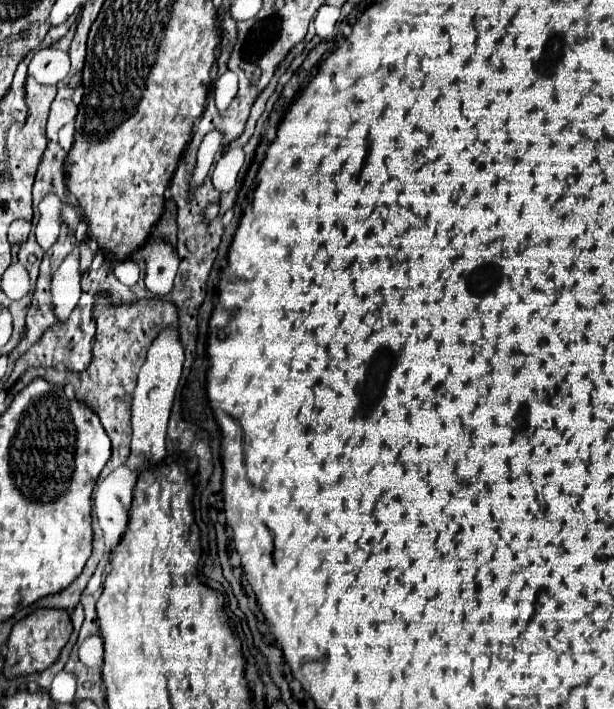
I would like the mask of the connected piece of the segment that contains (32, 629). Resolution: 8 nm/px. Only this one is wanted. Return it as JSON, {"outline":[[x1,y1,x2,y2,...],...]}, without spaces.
{"outline":[[36,609,28,617,24,617,20,623,12,627,10,639,6,643,6,663,4,663,4,675,8,679,14,679,18,675,36,673,48,669,60,655,62,647,68,643,72,635,72,621,70,613,64,613,60,609]]}

